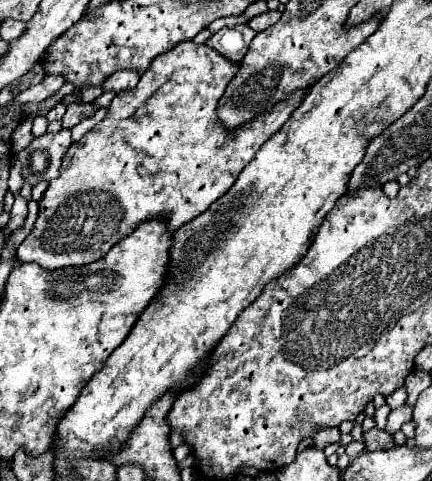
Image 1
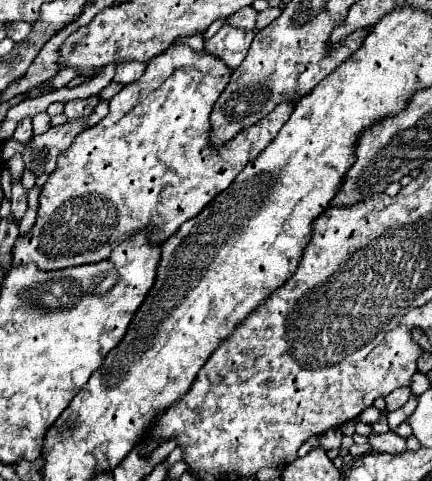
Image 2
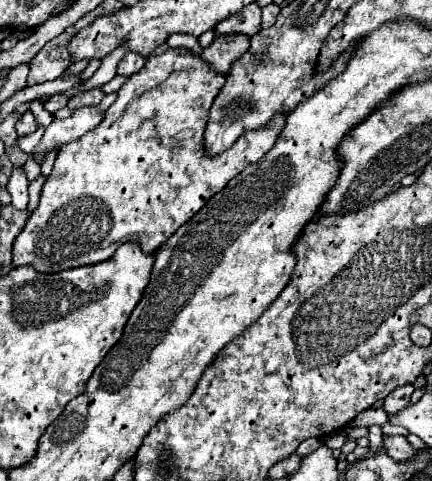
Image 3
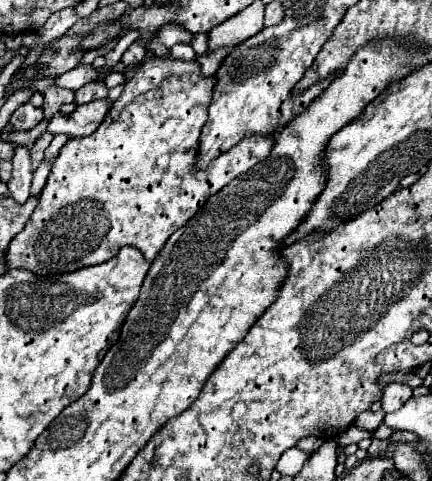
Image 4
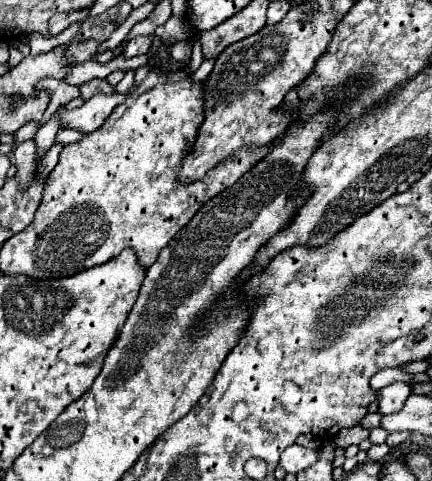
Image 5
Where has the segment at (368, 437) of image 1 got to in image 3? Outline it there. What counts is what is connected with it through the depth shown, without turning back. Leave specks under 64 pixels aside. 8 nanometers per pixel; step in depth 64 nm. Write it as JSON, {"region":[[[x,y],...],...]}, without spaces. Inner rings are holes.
{"region":[[[384,436],[384,450],[394,458],[394,460],[406,460],[414,456],[414,448],[408,444],[404,436]]]}

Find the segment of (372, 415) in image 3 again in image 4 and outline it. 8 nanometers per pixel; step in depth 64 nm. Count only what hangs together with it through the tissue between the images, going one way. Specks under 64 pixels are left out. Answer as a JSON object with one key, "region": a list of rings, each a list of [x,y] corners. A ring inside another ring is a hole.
{"region":[[[366,410],[366,412],[362,412],[356,420],[354,420],[354,424],[358,426],[358,428],[362,428],[362,430],[368,430],[368,432],[372,432],[372,430],[376,430],[380,424],[382,424],[382,420],[384,420],[384,412],[382,410],[378,410],[378,412],[372,412],[372,410]]]}

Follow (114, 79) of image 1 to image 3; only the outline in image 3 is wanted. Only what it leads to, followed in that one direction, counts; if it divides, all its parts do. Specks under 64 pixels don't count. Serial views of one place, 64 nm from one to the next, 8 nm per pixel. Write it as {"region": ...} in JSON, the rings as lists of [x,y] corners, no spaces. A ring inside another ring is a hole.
{"region":[[[126,52],[126,54],[124,54],[124,58],[122,58],[122,60],[120,60],[120,64],[118,64],[118,74],[120,74],[120,76],[130,78],[132,74],[140,72],[144,64],[146,64],[144,56],[136,56],[136,52]]]}

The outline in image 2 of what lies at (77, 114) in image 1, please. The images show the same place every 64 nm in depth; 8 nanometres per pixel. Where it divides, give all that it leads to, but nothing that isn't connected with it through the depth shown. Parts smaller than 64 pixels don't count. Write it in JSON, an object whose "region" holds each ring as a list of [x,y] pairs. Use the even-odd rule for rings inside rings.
{"region":[[[92,96],[88,100],[70,100],[70,102],[66,102],[64,114],[66,114],[68,122],[72,122],[72,120],[78,120],[78,118],[90,116],[94,112],[96,104],[98,104],[98,96]]]}

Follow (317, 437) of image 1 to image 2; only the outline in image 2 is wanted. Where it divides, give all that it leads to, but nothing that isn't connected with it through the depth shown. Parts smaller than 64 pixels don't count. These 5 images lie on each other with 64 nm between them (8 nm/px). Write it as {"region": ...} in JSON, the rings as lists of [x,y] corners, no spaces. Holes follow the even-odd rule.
{"region":[[[332,428],[330,432],[324,432],[318,440],[320,440],[320,448],[324,448],[324,450],[330,450],[330,448],[340,448],[342,432],[340,432],[340,428]]]}

